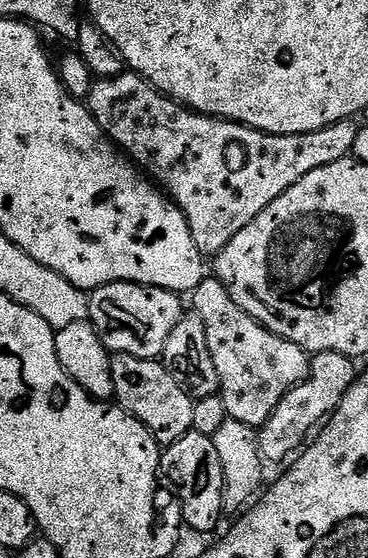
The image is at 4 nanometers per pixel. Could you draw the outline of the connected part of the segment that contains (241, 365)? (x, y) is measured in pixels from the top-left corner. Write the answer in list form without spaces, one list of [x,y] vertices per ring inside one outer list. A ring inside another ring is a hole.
[[[214,275],[204,276],[202,283],[193,291],[194,297],[193,312],[199,316],[201,323],[205,323],[205,339],[209,339],[209,355],[213,355],[213,367],[217,367],[218,396],[223,398],[228,418],[252,427],[262,427],[269,419],[269,415],[273,415],[277,403],[285,399],[287,392],[307,378],[308,353],[297,347],[297,343],[270,333],[263,324],[254,321],[245,311],[241,311],[241,307],[233,303],[229,291],[225,291],[225,287]]]

